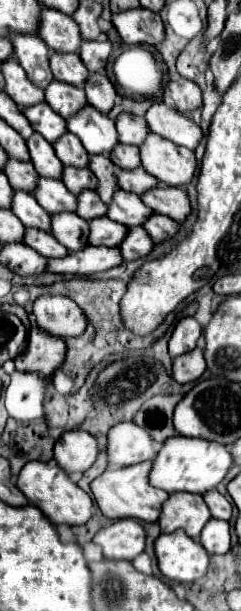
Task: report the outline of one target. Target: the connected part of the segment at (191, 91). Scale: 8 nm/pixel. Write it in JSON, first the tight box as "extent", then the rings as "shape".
{"extent":[168,79,202,113],"shape":[[[176,79],[176,81],[170,81],[168,87],[168,97],[172,99],[174,107],[180,111],[180,113],[186,113],[186,111],[192,111],[196,107],[202,105],[202,93],[200,93],[200,87],[194,83],[194,81],[188,81],[188,79]]]}

